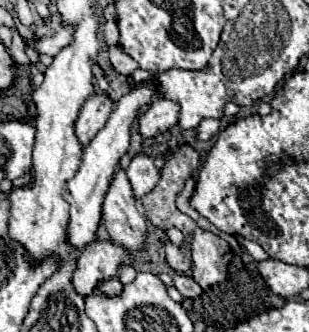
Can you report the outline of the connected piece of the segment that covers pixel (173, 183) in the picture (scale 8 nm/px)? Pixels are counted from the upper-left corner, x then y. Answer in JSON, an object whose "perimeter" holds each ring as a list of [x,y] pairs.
{"perimeter":[[[186,143],[180,145],[176,151],[164,153],[164,165],[162,165],[162,171],[160,171],[162,177],[160,177],[158,185],[154,187],[154,191],[150,191],[148,195],[142,197],[146,217],[152,225],[156,225],[162,231],[166,231],[170,227],[176,227],[186,235],[186,215],[176,207],[176,195],[182,191],[184,181],[198,169],[198,165],[200,165],[200,155]]]}

